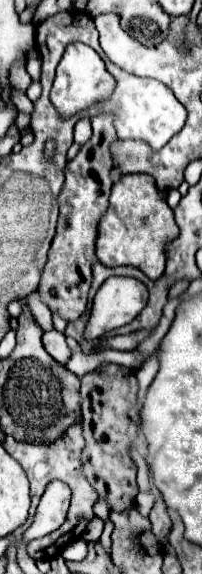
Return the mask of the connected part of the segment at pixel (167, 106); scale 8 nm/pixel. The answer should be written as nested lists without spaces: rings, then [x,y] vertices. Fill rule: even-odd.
[[[104,57],[104,61],[106,61],[108,71],[118,81],[118,85],[116,85],[116,91],[110,97],[110,101],[102,103],[104,109],[100,109],[100,113],[104,113],[104,111],[116,113],[118,139],[138,139],[138,141],[148,143],[154,151],[160,151],[170,141],[170,137],[174,137],[184,127],[184,123],[186,123],[184,105],[174,97],[174,93],[166,85],[162,85],[154,79],[140,79],[136,75],[130,75],[124,69],[110,63],[106,57]]]

